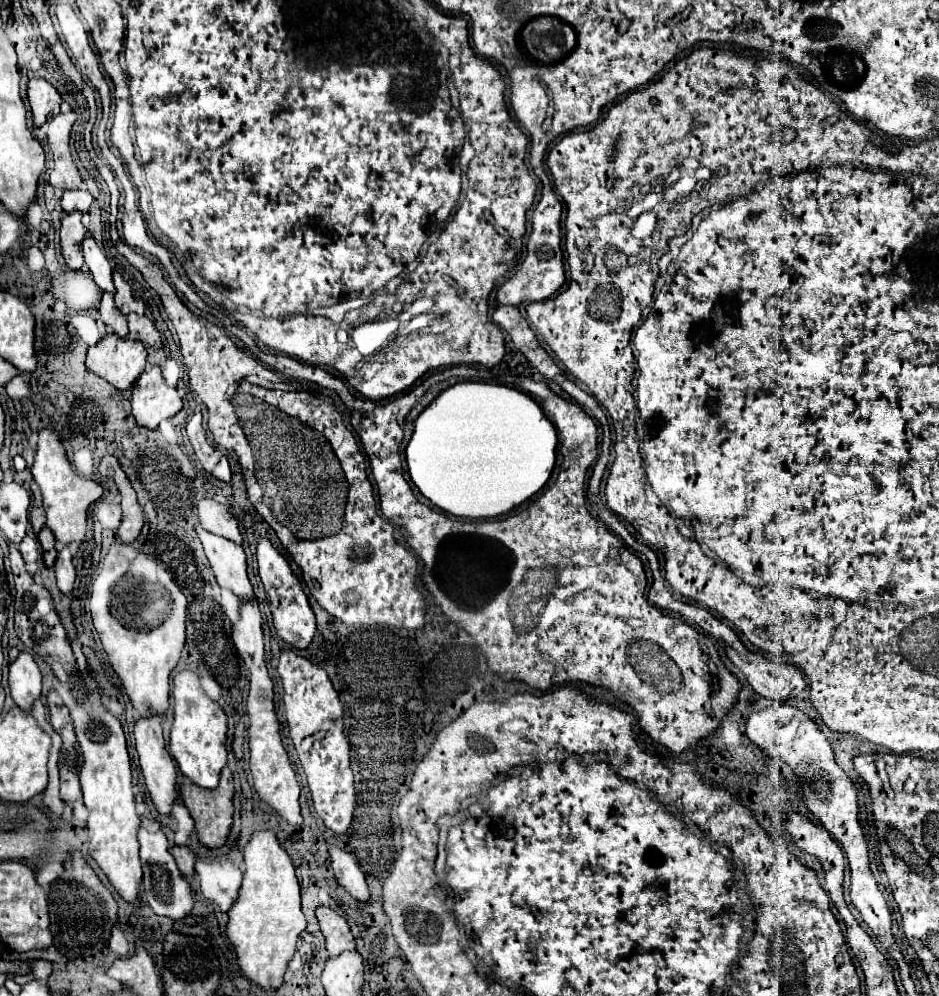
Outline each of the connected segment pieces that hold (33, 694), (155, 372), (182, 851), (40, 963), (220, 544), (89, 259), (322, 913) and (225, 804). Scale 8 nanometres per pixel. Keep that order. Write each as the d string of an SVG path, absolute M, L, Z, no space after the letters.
M21 653L15 663L9 665L9 689L15 705L21 711L31 711L33 703L41 697L41 673L35 659L29 653Z
M147 367L133 385L133 417L145 429L157 429L163 419L177 415L183 407L177 389L169 389L159 367Z
M173 845L171 847L171 855L175 857L175 863L177 863L179 871L183 873L183 877L191 879L195 875L195 869L193 869L193 865L195 865L195 853L189 847L177 847L177 845Z
M28 960L30 974L36 979L47 980L52 973L51 962L46 960Z
M199 529L199 539L205 547L205 553L217 577L217 583L225 589L231 589L243 601L253 601L255 595L253 595L253 585L247 577L243 547L229 539L207 533L203 529Z
M85 239L83 241L83 255L85 255L85 263L97 283L97 287L101 291L107 291L111 295L115 295L115 287L113 287L112 267L107 261L107 257L101 253L101 249L97 247L95 239Z
M317 907L315 915L319 919L319 929L325 937L327 951L331 957L335 957L343 951L355 949L355 939L349 931L347 921L341 915L337 915L333 909L327 909L327 907Z
M225 767L221 771L221 783L217 789L203 789L203 787L197 787L189 781L185 781L181 785L181 797L183 797L183 803L185 807L189 809L191 817L195 819L195 831L199 835L199 841L205 845L205 847L223 847L227 843L227 837L229 837L229 831L231 831L231 823L233 823L233 775L229 771L229 767Z

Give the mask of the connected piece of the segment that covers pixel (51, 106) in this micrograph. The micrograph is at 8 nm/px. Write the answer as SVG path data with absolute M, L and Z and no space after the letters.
M31 79L27 85L27 99L33 113L33 127L41 127L51 117L59 115L61 95L45 79Z

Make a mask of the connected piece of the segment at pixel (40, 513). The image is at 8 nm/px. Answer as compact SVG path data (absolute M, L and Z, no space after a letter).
M31 483L31 493L33 493L33 501L31 501L31 511L29 511L29 519L33 525L33 531L39 533L45 525L45 511L43 511L43 503L41 503L41 493L37 483Z

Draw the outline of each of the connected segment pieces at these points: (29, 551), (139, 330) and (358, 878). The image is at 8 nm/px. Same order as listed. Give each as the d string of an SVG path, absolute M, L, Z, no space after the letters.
M25 537L21 541L21 545L19 545L19 551L21 551L25 561L35 561L39 557L39 543L35 539L31 539L31 537Z
M131 313L127 317L127 321L129 321L129 335L127 335L127 339L141 341L145 347L151 347L151 349L161 349L163 341L161 341L161 335L155 329L155 325L153 325L151 319L139 317L139 315Z
M337 845L329 847L329 855L331 855L331 867L335 871L335 879L337 883L359 903L367 903L369 901L369 891L367 891L367 883L365 883L365 875L359 869L357 859L339 849Z

